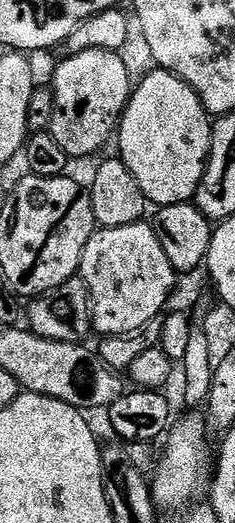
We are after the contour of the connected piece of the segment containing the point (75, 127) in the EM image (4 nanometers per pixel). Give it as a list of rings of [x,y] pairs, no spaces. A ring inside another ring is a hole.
[[[91,50],[74,55],[66,54],[65,60],[53,71],[53,116],[47,131],[69,156],[70,160],[77,161],[84,155],[93,155],[109,138],[114,138],[121,122],[121,115],[129,104],[131,94],[131,80],[129,78],[128,62],[118,52]]]

